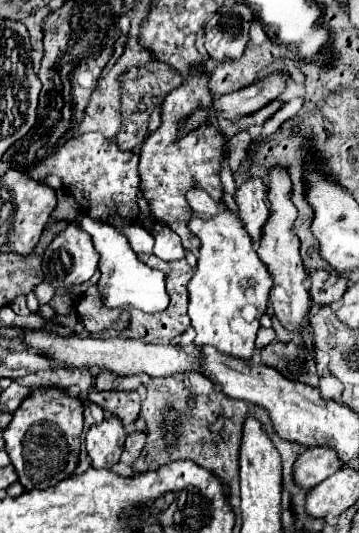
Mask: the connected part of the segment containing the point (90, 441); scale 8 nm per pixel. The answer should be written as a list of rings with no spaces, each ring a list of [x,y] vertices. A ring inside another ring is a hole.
[[[116,416],[94,424],[86,434],[86,452],[92,460],[92,468],[112,468],[120,460],[124,438],[124,426]]]

